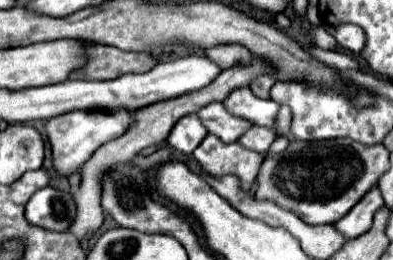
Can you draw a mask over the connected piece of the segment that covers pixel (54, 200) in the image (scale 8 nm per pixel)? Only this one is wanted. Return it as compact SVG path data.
M45 187L39 189L25 207L29 223L51 231L67 231L75 219L75 201L69 193Z

